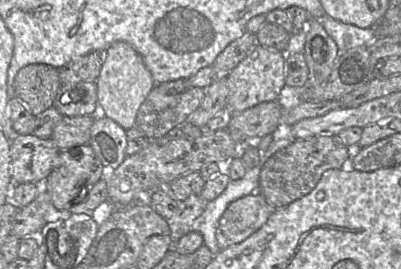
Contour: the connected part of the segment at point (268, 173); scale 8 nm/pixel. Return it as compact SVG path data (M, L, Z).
M338 135L293 139L262 165L257 193L275 209L285 207L310 193L324 172L344 168L348 157L349 148L342 143Z

